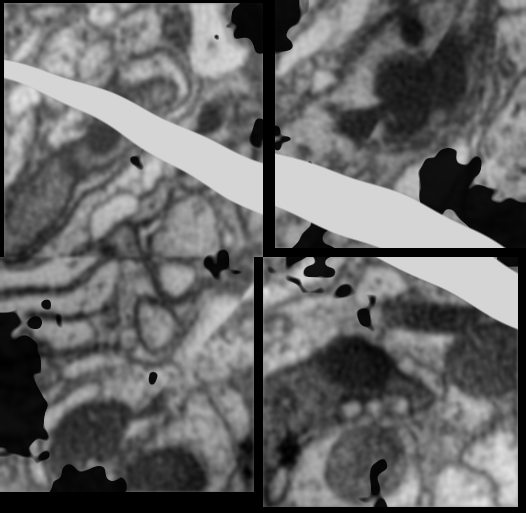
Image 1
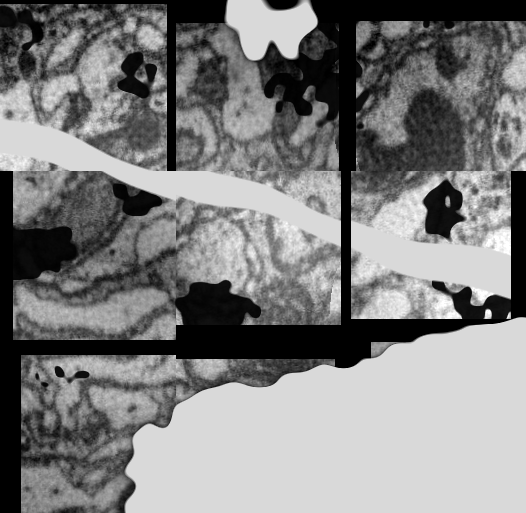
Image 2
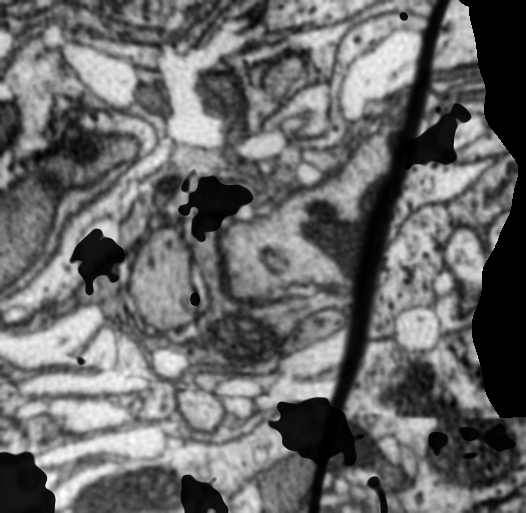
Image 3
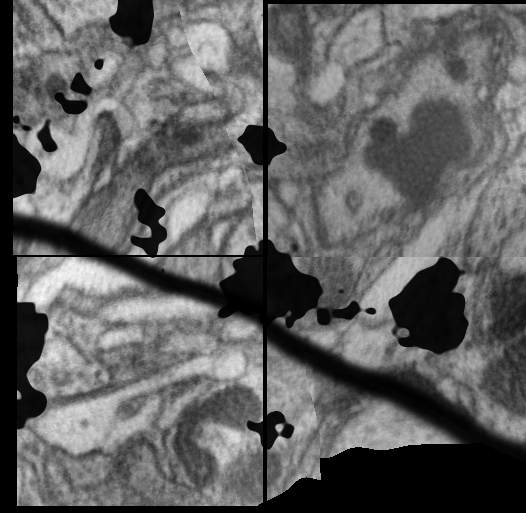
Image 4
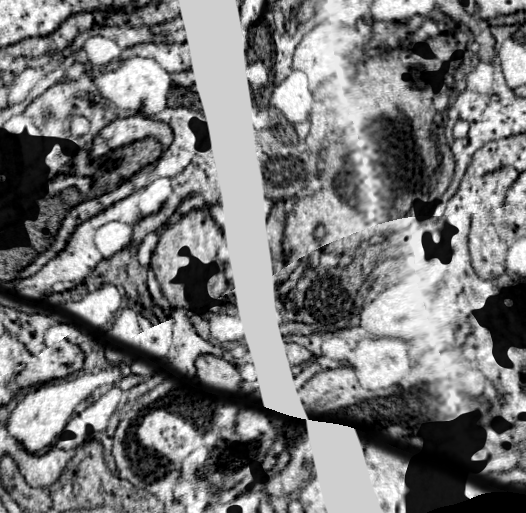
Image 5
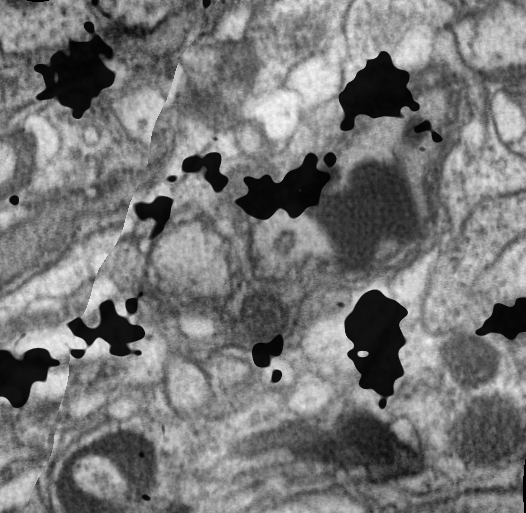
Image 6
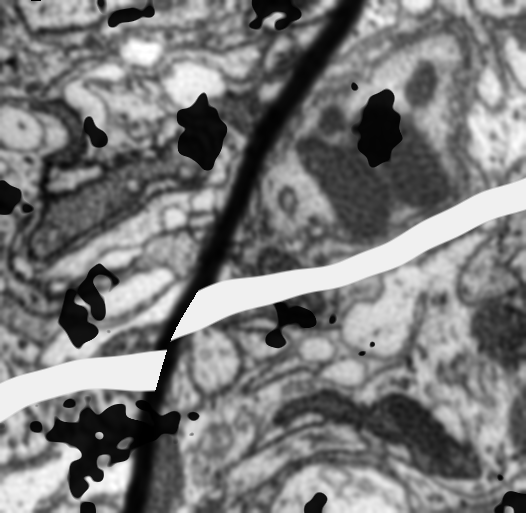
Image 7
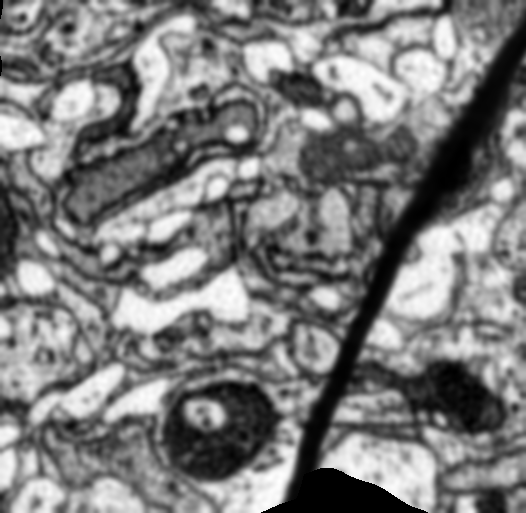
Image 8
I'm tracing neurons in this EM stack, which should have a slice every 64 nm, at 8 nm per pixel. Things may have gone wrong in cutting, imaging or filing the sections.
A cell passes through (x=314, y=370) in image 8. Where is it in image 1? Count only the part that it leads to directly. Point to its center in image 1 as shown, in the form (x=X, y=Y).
(x=157, y=326)

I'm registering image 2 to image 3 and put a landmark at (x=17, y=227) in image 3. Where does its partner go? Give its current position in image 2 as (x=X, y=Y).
(x=78, y=219)

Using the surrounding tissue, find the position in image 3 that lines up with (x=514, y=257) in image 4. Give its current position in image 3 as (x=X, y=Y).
(x=410, y=336)

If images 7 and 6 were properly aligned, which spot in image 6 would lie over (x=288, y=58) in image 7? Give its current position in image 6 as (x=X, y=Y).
(x=241, y=69)

